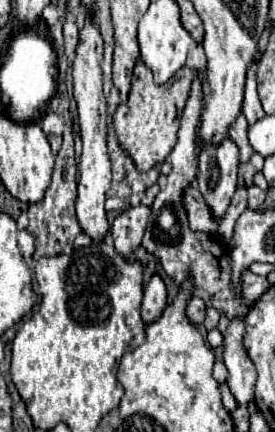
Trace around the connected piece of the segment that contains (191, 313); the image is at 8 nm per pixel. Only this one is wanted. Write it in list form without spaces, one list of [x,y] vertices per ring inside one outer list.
[[[192,297],[190,303],[188,303],[188,309],[186,309],[186,315],[188,319],[194,323],[194,325],[202,325],[204,323],[204,311],[206,311],[206,305],[200,297]]]

